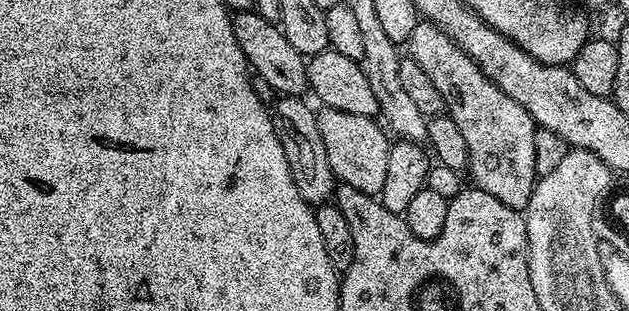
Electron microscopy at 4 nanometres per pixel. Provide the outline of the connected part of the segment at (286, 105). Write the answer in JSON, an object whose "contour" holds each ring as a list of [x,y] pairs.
{"contour":[[[297,95],[281,96],[272,107],[274,132],[280,137],[280,145],[284,145],[284,157],[288,157],[292,181],[296,181],[300,197],[304,197],[304,201],[311,205],[321,205],[333,196],[336,178],[317,128],[315,108],[310,108],[306,101]]]}

